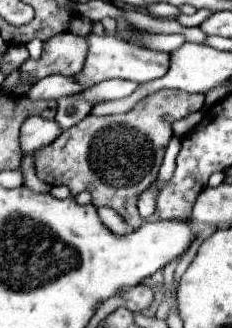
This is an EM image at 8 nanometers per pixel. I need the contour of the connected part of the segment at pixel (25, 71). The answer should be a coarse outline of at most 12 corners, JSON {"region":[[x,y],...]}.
{"region":[[69,32],[45,40],[41,58],[19,70],[33,82],[83,70],[87,36]]}

